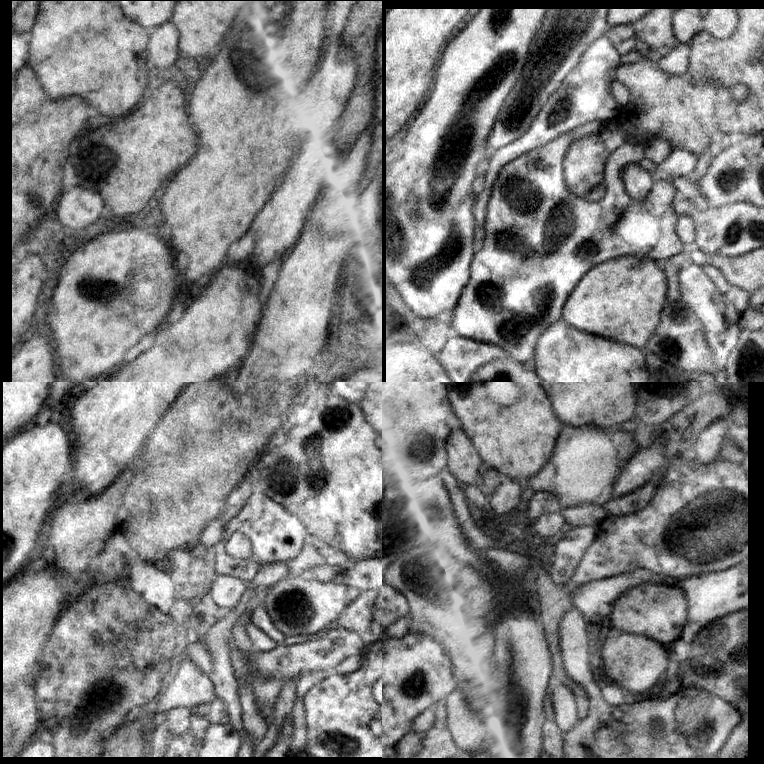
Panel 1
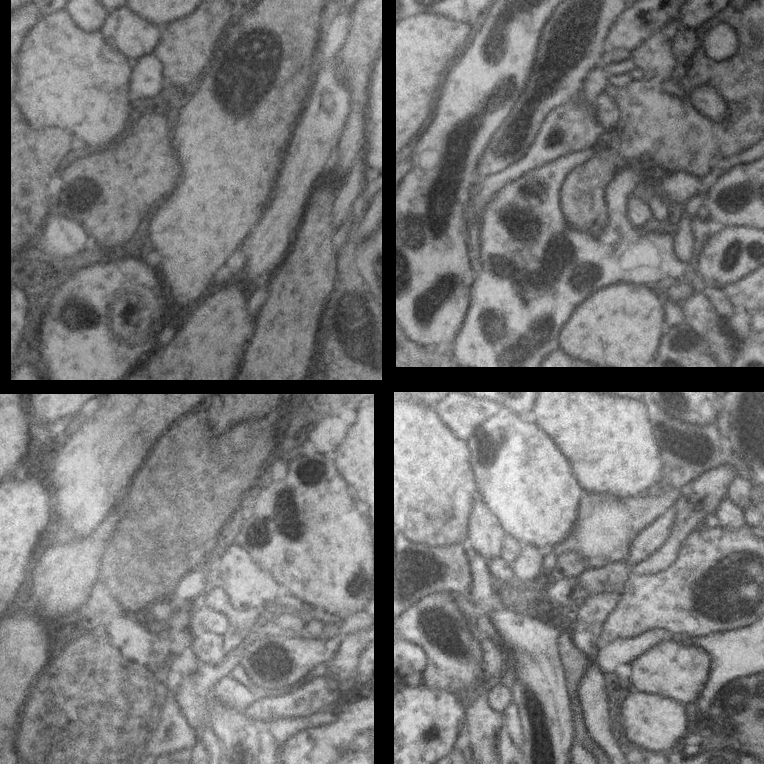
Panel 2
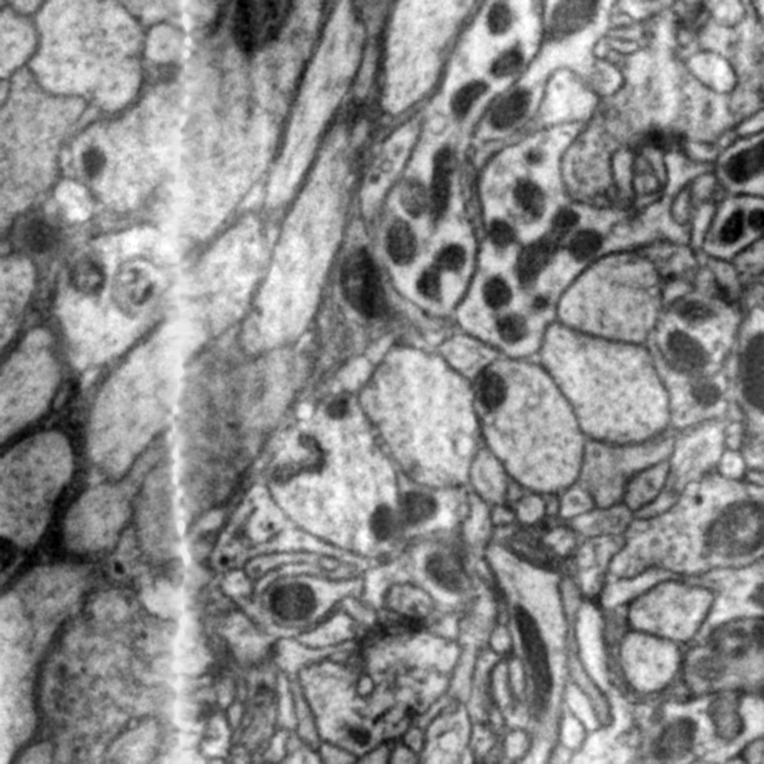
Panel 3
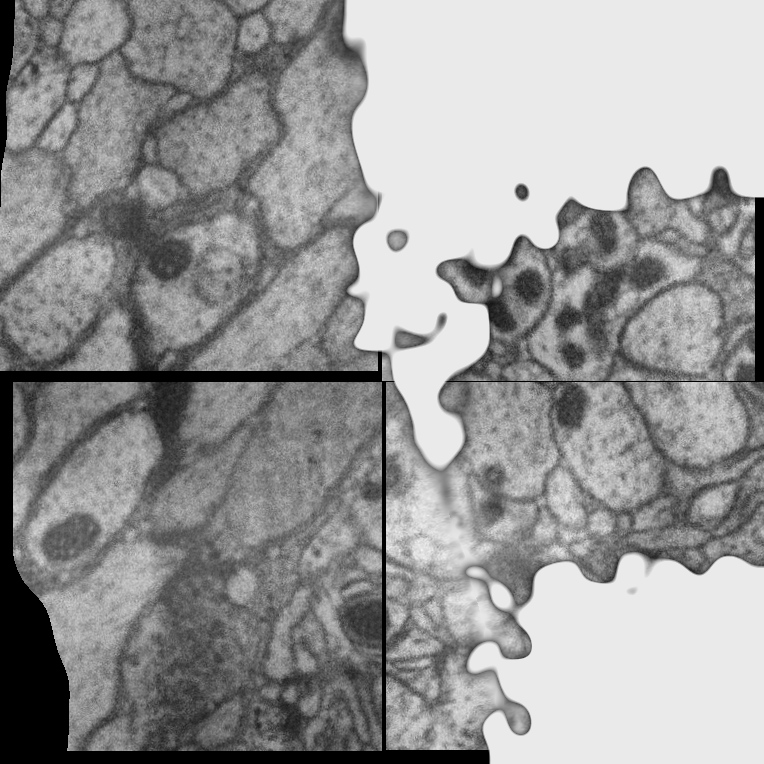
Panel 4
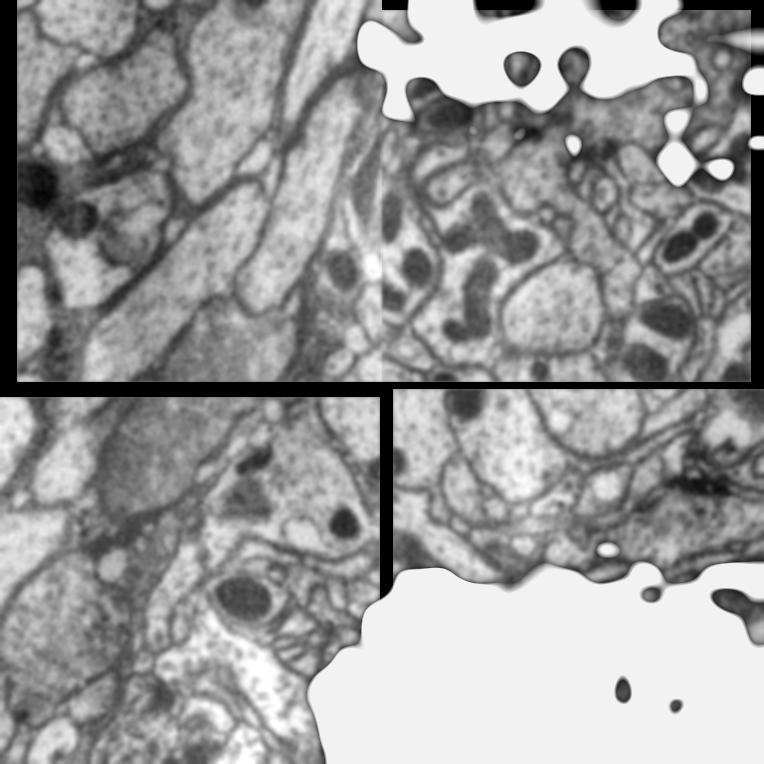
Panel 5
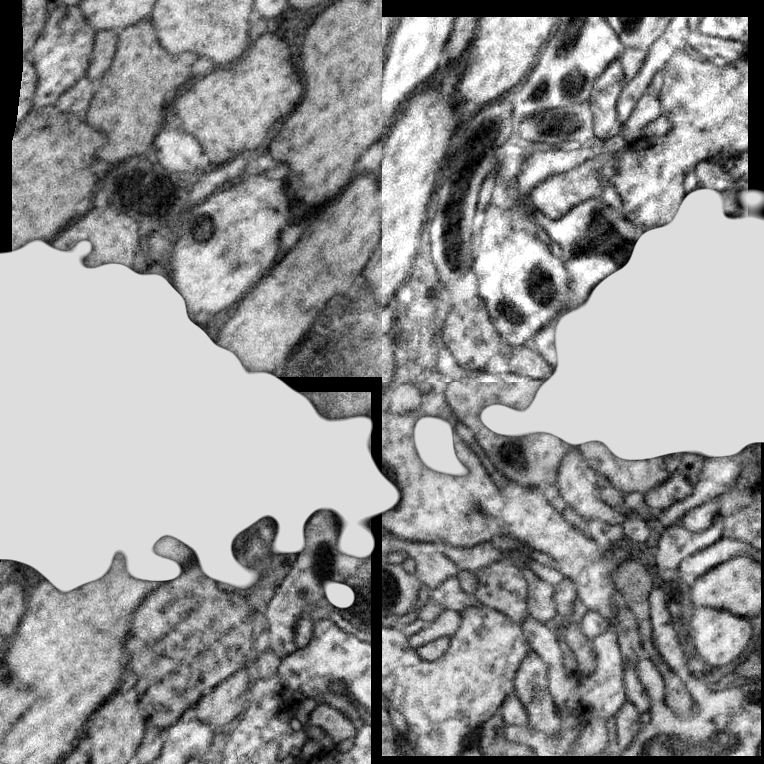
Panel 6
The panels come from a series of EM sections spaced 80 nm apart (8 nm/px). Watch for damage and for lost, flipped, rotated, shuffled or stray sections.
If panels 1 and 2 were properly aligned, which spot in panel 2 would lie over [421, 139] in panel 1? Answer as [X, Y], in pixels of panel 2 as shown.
[418, 165]

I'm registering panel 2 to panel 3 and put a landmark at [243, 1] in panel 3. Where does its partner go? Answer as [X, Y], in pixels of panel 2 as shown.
[235, 52]

